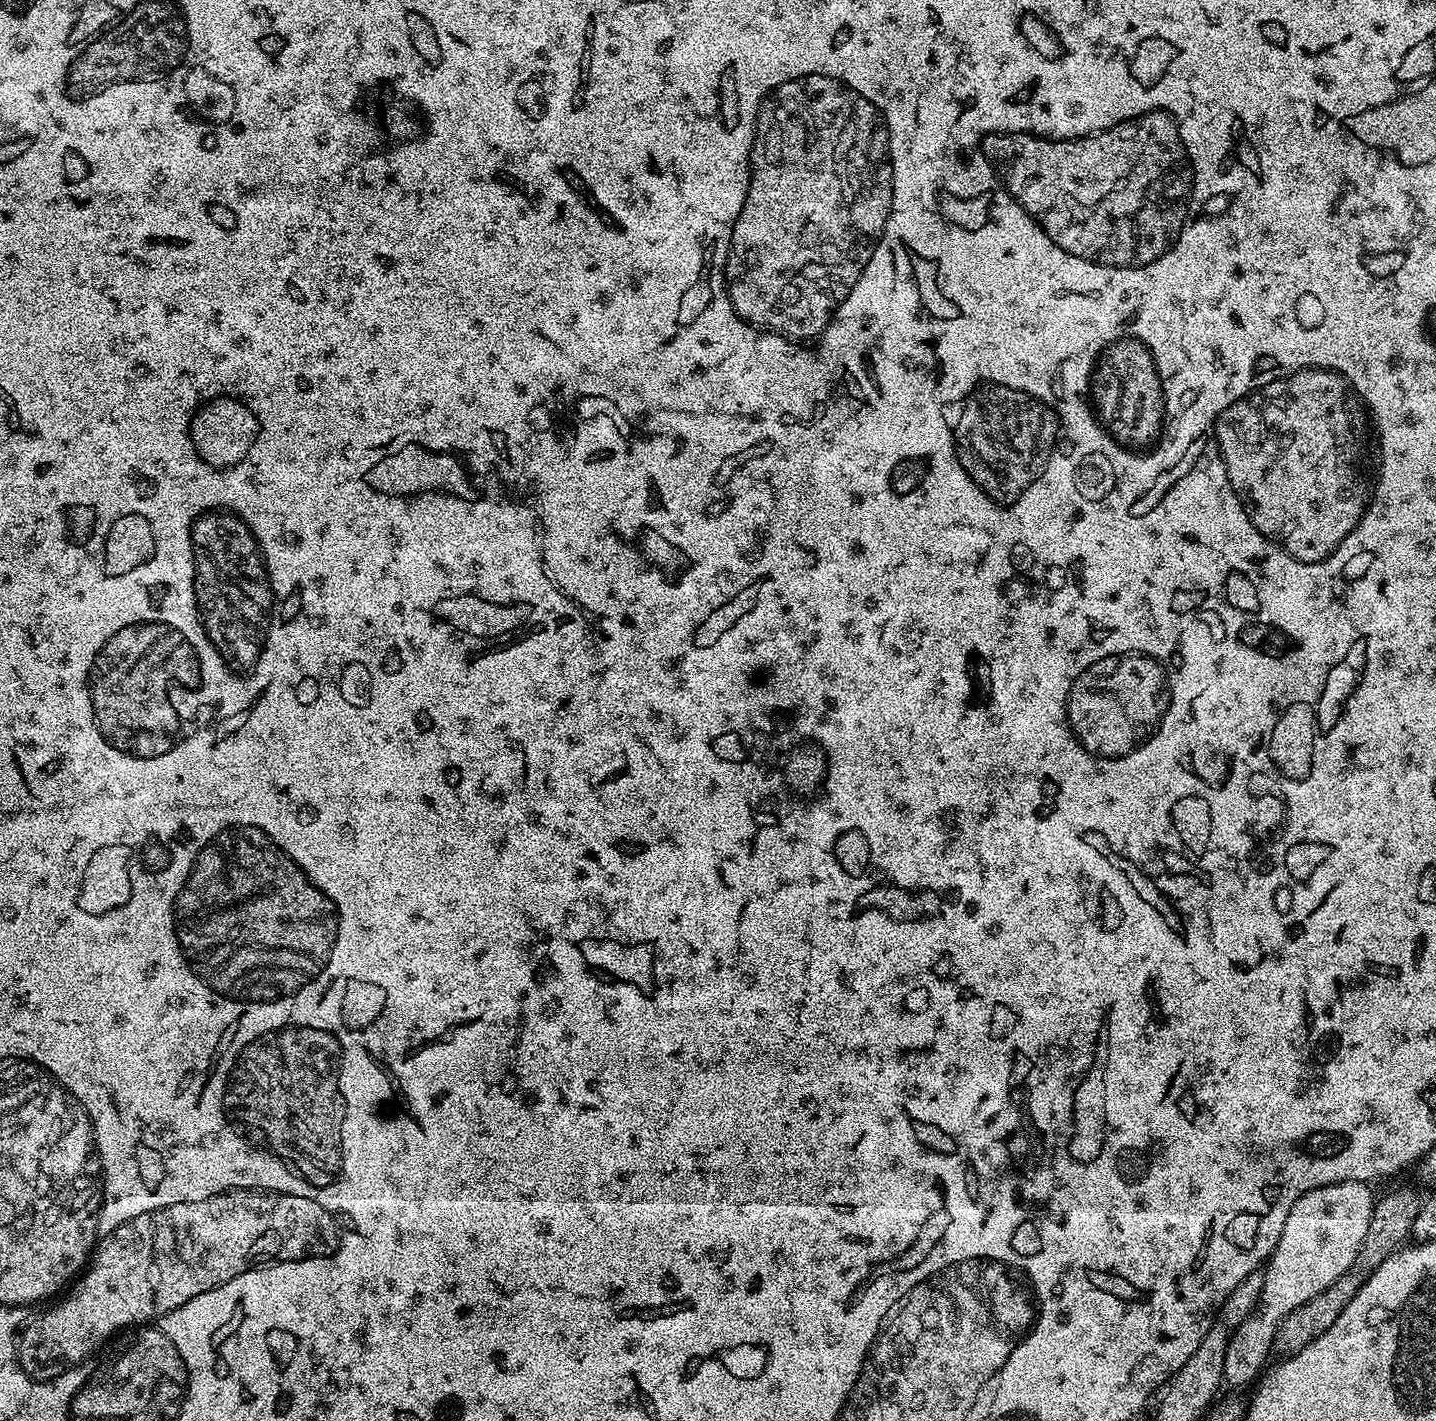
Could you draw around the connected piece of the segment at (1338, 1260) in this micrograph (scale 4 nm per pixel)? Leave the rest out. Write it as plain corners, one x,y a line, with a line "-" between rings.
1343,1180
1301,1193
1291,1207
1276,1248
1264,1268
1263,1290
1255,1312
1233,1331
1223,1359
1225,1383
1236,1388
1255,1383
1272,1354
1275,1334
1292,1311
1325,1292
1351,1268
1370,1224
1375,1203
1365,1181

